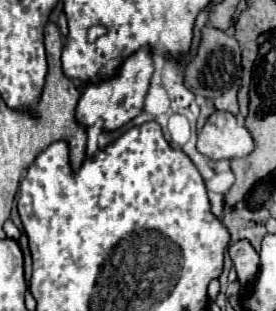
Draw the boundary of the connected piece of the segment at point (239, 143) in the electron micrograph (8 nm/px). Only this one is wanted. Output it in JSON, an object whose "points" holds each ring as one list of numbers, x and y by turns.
{"points":[[213,112,197,136,197,150,211,160,243,158,253,150,253,138,229,112]]}

